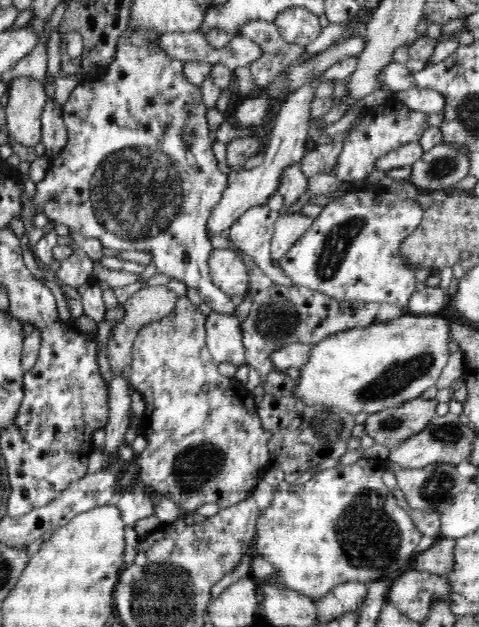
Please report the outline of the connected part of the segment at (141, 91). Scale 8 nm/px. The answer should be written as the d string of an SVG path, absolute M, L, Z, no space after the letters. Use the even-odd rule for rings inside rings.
M127 28L116 37L115 55L113 61L100 75L95 78L81 81L71 92L70 98L62 105L62 118L67 129L67 145L63 151L53 157L46 176L36 185L34 203L39 212L45 213L49 222L67 225L71 232L77 232L85 237L99 239L102 247L115 251L146 251L152 252L156 263L156 269L160 273L166 273L173 280L186 283L187 287L193 287L199 293L205 305L209 305L213 312L222 312L223 315L235 316L237 304L223 293L213 282L209 273L208 259L213 249L211 240L206 232L207 220L214 207L229 183L227 175L217 168L217 159L211 149L213 133L209 131L206 103L203 101L202 90L198 84L191 83L184 74L184 63L175 56L169 56L169 52L161 46L161 35L154 28Z

